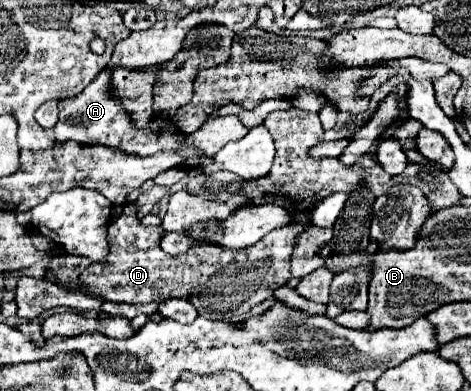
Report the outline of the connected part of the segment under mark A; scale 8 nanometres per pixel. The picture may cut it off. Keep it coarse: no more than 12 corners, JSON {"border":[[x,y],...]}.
{"border":[[101,71],[59,101],[59,143],[107,145],[150,156],[181,151],[171,121],[137,129]]}

